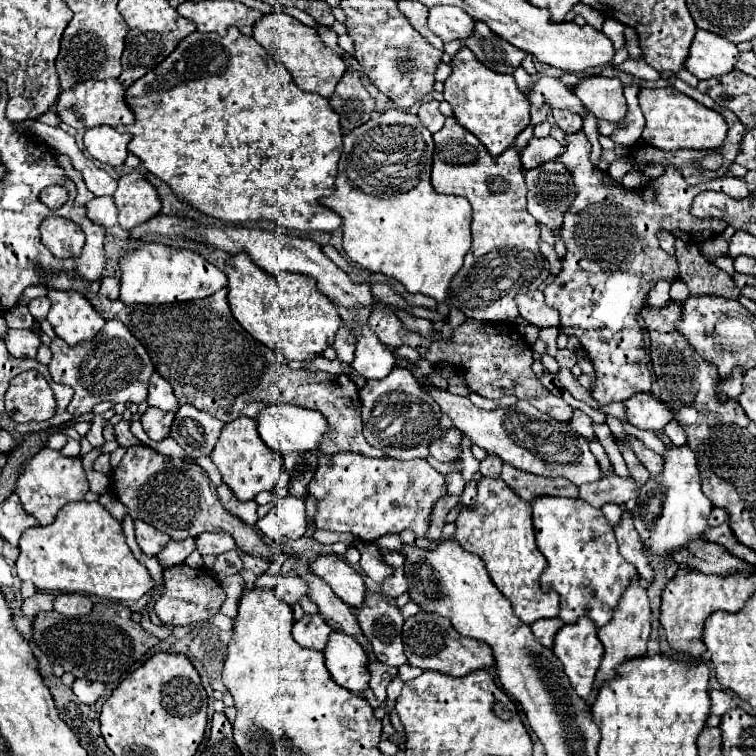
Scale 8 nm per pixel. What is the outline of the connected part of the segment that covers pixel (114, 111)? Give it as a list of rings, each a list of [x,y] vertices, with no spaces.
[[[117,78],[97,82],[97,80],[87,80],[83,84],[75,84],[71,90],[65,90],[59,94],[57,104],[55,104],[57,114],[61,120],[73,128],[93,128],[93,126],[117,126],[117,124],[133,124],[135,114],[131,108],[127,108],[125,102],[125,88]]]

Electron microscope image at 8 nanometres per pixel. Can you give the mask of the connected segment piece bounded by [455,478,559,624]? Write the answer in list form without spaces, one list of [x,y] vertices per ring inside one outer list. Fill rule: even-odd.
[[[501,478],[481,480],[477,498],[475,506],[465,506],[461,510],[455,522],[455,540],[459,540],[467,552],[475,552],[483,558],[491,580],[511,602],[513,612],[521,622],[531,624],[539,618],[555,618],[559,614],[559,596],[543,592],[539,584],[539,576],[543,574],[547,560],[535,544],[529,502],[519,500],[519,496],[515,496]]]

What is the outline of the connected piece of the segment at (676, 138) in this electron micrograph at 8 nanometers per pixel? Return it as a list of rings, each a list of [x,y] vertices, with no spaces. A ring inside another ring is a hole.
[[[669,86],[657,88],[657,90],[641,88],[639,106],[645,116],[645,128],[641,138],[655,148],[709,150],[709,148],[719,148],[719,144],[723,144],[723,138],[727,136],[727,122],[723,120],[723,116],[719,116],[719,112],[705,108],[703,104],[677,92],[675,88],[669,88]]]

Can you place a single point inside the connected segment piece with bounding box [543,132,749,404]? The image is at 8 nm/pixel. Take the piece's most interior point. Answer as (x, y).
(613, 259)

